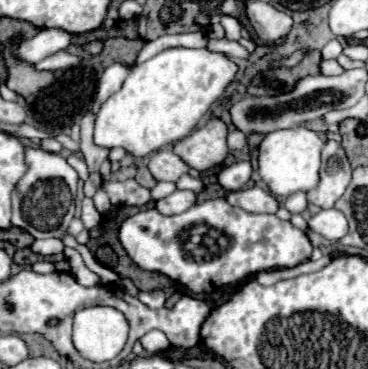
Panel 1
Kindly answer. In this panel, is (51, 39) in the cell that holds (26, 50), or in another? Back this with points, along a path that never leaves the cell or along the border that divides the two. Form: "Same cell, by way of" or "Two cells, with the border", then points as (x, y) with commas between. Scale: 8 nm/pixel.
Same cell, by way of (38, 49)

